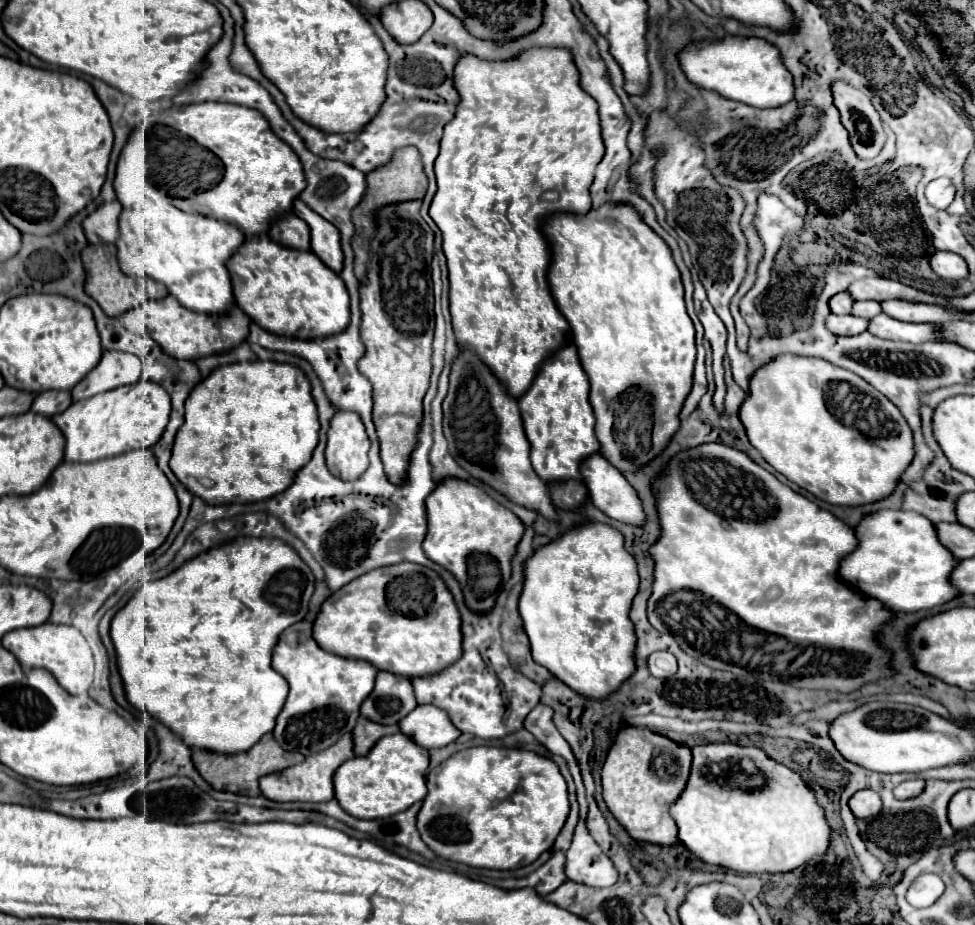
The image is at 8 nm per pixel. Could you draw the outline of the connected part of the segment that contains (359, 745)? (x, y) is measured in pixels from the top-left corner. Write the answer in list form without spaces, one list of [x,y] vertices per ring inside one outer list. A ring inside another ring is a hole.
[[[358,718],[356,728],[354,728],[354,754],[356,756],[366,756],[368,750],[372,750],[372,746],[384,738],[384,736],[392,736],[398,734],[398,726],[380,726],[376,722],[368,722],[366,718]]]

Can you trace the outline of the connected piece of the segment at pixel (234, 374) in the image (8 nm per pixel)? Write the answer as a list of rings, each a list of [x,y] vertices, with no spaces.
[[[240,362],[240,364],[232,364],[232,366],[220,366],[216,368],[206,380],[202,380],[188,396],[186,400],[186,414],[184,414],[184,424],[180,426],[178,434],[176,434],[176,442],[172,448],[172,460],[170,460],[170,470],[176,474],[176,478],[186,486],[186,490],[198,498],[202,498],[204,502],[208,502],[210,506],[222,506],[222,504],[250,504],[250,502],[260,502],[266,498],[272,498],[280,492],[284,492],[292,482],[294,476],[298,474],[298,470],[302,470],[306,466],[306,462],[310,462],[312,458],[312,450],[318,444],[318,430],[320,430],[320,422],[318,422],[318,412],[316,412],[316,404],[312,400],[310,394],[310,382],[306,380],[306,376],[302,374],[302,370],[290,366],[290,364],[276,364],[276,362]]]

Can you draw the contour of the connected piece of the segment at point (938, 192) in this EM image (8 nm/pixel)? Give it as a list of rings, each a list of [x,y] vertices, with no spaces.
[[[950,178],[932,180],[932,182],[926,186],[926,198],[928,198],[928,202],[930,202],[934,208],[940,208],[940,210],[946,210],[946,208],[952,204],[954,194],[956,194],[956,188],[954,188],[954,184],[952,184]]]

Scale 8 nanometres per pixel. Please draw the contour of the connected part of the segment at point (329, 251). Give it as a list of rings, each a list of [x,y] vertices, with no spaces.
[[[300,200],[294,202],[292,212],[310,226],[312,252],[330,270],[340,274],[342,268],[344,268],[344,254],[342,254],[342,248],[340,248],[340,232],[336,230],[336,226],[332,226],[328,220],[320,218],[316,212],[312,212],[308,206],[304,206],[304,202],[300,202]]]

